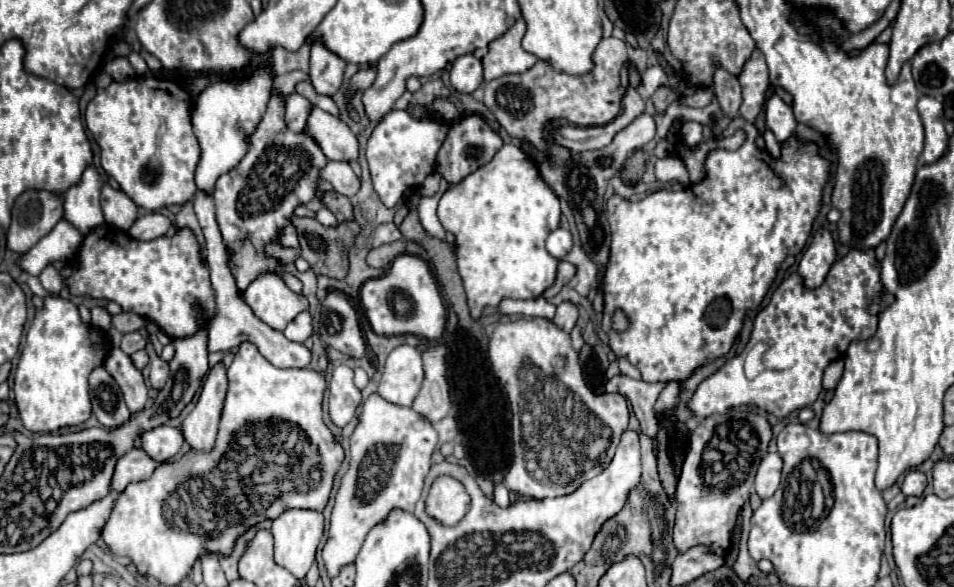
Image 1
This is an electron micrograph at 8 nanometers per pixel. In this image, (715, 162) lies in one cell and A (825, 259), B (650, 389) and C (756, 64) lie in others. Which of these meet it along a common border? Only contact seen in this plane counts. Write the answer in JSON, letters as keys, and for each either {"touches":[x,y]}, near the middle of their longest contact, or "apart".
{"A":{"touches":[805,247]},"B":{"touches":[653,382]},"C":{"touches":[746,119]}}

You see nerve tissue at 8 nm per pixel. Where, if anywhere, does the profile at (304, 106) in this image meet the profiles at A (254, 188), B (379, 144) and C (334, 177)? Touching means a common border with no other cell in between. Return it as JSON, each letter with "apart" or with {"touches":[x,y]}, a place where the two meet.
{"A":{"touches":[285,119]},"B":"apart","C":"apart"}

